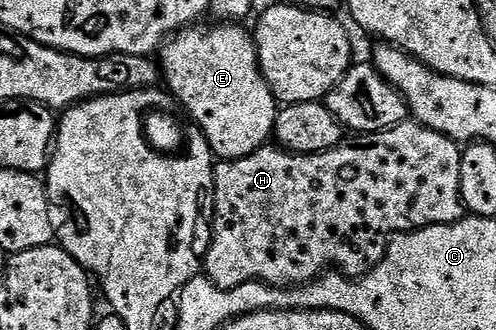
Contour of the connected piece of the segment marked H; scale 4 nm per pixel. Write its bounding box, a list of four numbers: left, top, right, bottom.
[201,120,465,290]

